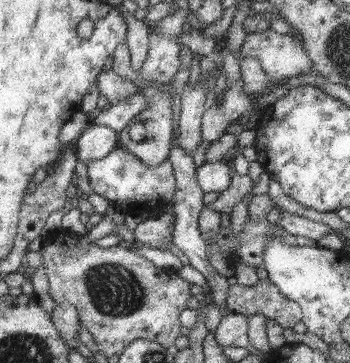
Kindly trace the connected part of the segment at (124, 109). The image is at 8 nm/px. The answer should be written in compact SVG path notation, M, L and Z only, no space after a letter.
M139 89L136 94L129 96L118 104L111 105L109 109L99 110L93 124L108 126L120 132L128 127L131 120L139 115L149 105L149 97Z

